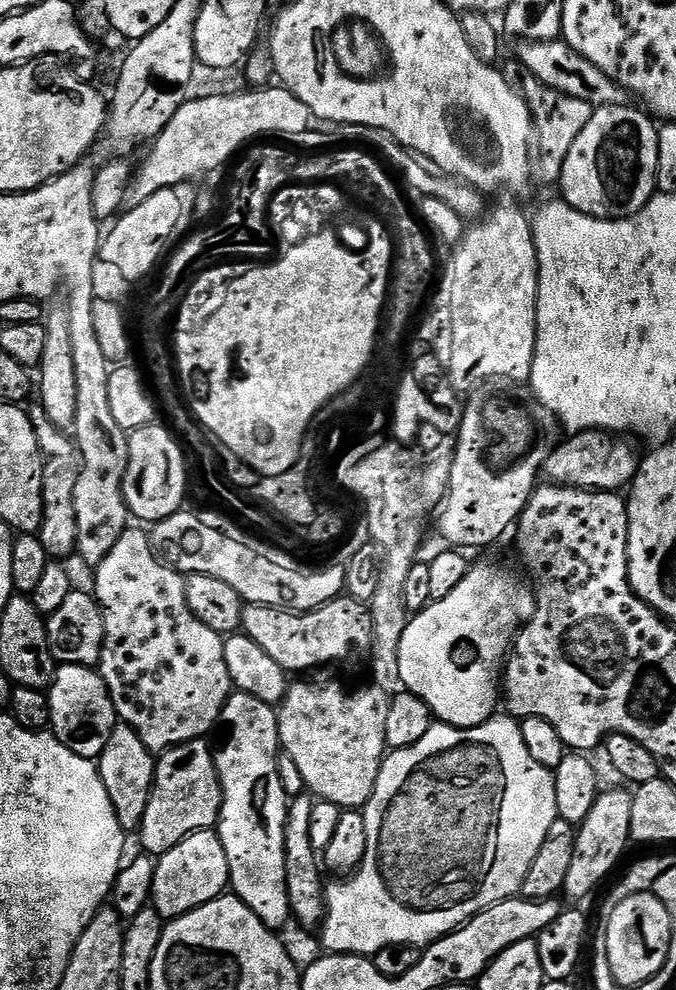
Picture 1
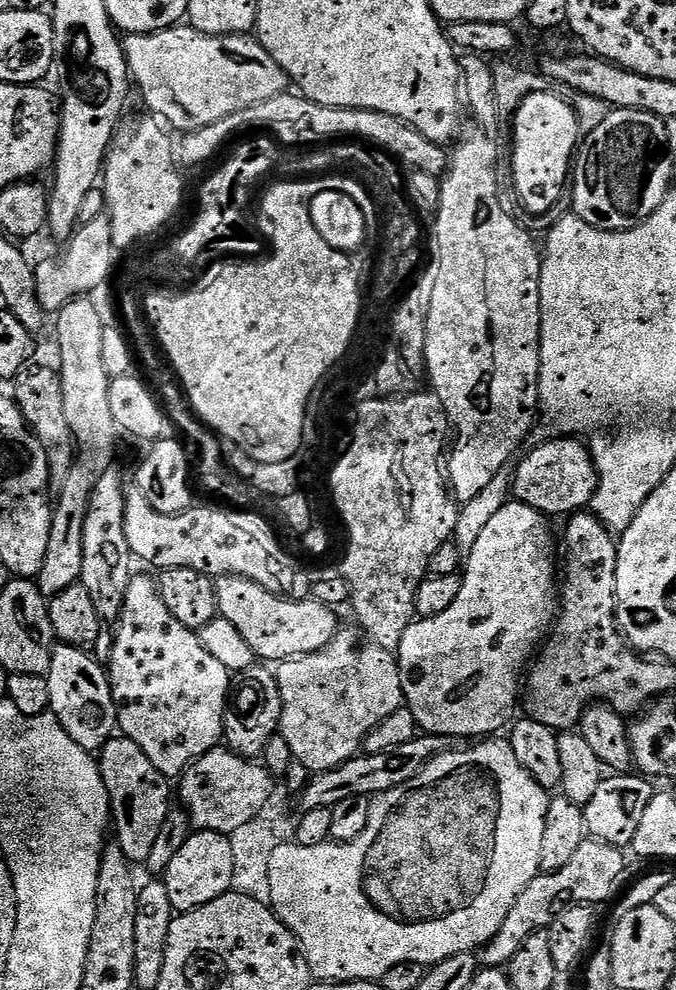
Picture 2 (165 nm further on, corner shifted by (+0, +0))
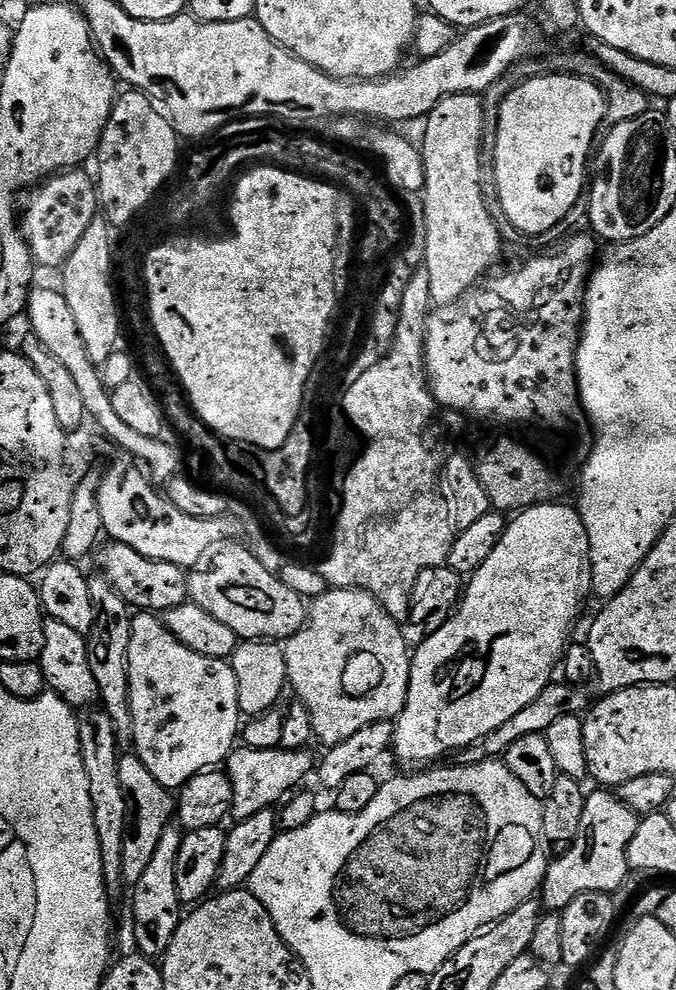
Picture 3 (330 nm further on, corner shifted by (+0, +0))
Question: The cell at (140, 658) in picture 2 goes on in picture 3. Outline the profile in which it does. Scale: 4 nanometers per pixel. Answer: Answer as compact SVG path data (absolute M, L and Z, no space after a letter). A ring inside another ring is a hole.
M140 610L132 617L130 654L128 655L128 677L130 678L132 743L140 757L140 761L146 766L146 770L150 770L150 774L154 774L154 778L158 778L158 782L162 782L162 786L166 786L170 790L179 790L184 787L186 782L190 782L190 778L194 778L199 772L207 772L215 769L217 766L223 765L228 757L232 755L234 749L237 747L238 737L242 732L242 713L240 703L238 702L238 678L234 678L234 670L229 661L206 658L202 654L190 650L190 646L183 644L182 641L166 627L163 619L161 619L157 613Z

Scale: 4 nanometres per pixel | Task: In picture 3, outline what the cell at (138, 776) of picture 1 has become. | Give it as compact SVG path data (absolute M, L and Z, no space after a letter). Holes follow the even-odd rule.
M121 755L118 762L118 782L122 782L122 794L126 794L126 810L128 811L128 829L126 830L126 842L122 854L122 874L125 885L131 886L142 878L150 858L154 858L154 850L158 847L158 841L162 834L173 823L176 811L176 800L173 793L150 770L146 770L139 755Z

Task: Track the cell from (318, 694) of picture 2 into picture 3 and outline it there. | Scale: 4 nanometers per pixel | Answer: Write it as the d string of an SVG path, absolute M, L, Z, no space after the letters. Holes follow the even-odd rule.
M328 588L310 604L310 615L302 630L282 647L286 658L288 684L297 692L299 703L310 710L312 735L324 746L346 742L362 726L383 720L395 721L406 706L412 658L410 644L404 637L401 621L390 618L390 614L360 588Z

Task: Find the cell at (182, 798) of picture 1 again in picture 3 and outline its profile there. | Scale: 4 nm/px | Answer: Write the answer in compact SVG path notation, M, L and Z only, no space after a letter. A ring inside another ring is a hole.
M243 746L237 747L235 751L233 751L232 755L228 757L226 761L226 771L228 773L228 777L230 778L230 782L232 783L232 803L230 805L230 812L236 820L245 820L246 818L250 818L254 814L258 814L262 810L266 810L267 808L275 809L277 805L281 803L291 793L293 790L299 789L301 787L300 784L304 779L308 776L308 771L313 771L314 768L314 756L312 760L313 753L308 750L286 750L285 748L271 748L270 750L254 750L253 748L246 748Z

